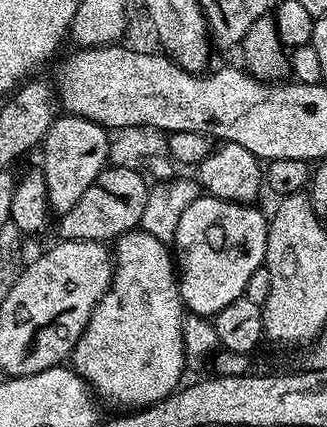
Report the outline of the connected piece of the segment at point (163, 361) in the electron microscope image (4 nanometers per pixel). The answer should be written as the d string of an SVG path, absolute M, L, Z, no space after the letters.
M141 229L125 231L125 233L118 236L116 240L114 256L115 278L113 282L110 283L109 289L104 293L104 297L96 305L96 309L92 313L92 317L80 337L80 341L74 346L72 366L103 400L106 398L110 403L119 403L119 405L122 406L119 408L122 409L141 409L149 407L151 403L159 403L160 400L167 399L173 391L178 390L180 384L183 382L182 374L185 373L186 366L188 366L186 346L184 345L184 333L182 332L184 304L182 302L182 294L178 292L175 256L172 254L171 248L167 246L167 244L161 243L155 235Z

